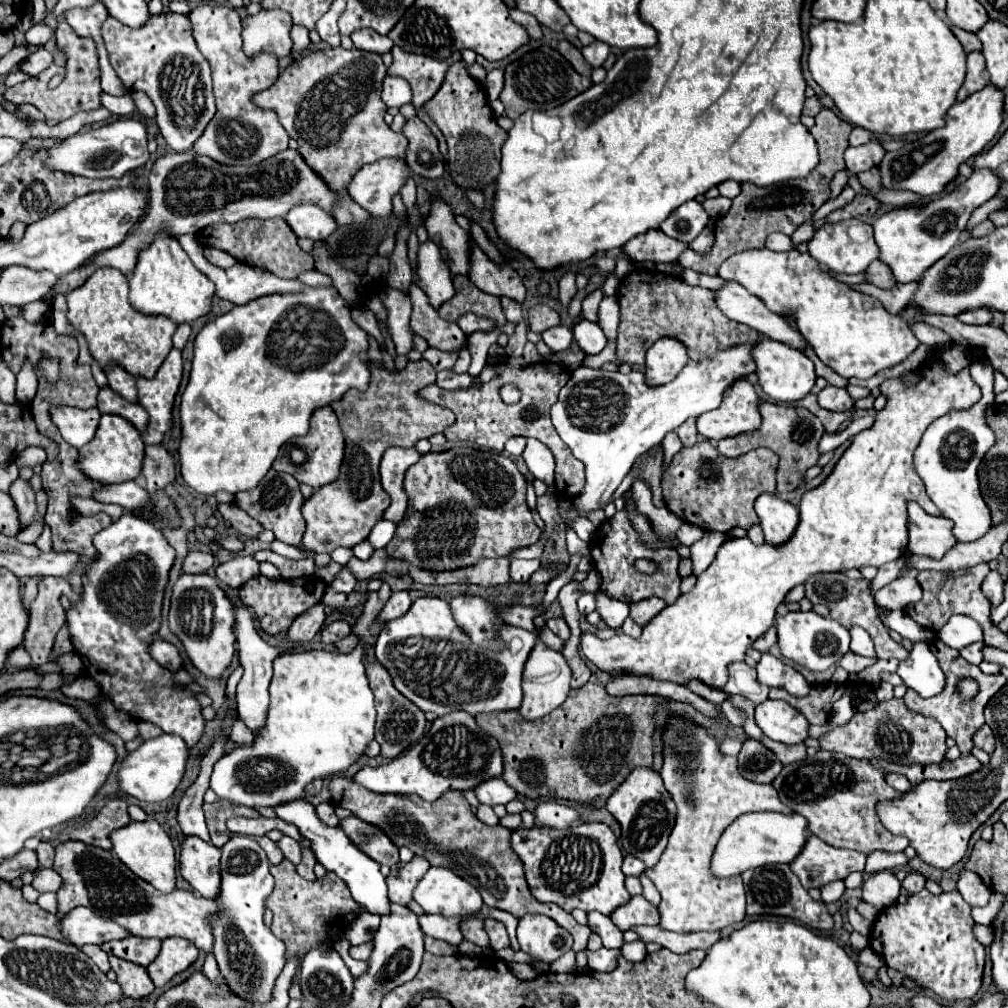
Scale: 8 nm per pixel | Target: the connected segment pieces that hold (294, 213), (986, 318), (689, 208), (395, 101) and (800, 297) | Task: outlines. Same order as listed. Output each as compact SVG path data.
M301 205L291 209L285 217L289 227L297 233L297 237L309 237L313 241L325 241L337 227L333 217L313 205Z
M969 309L957 315L957 319L961 323L969 323L969 325L985 325L991 321L991 313L987 309Z
M687 201L677 207L665 223L661 223L661 231L679 241L693 241L709 223L709 215L697 201Z
M385 77L383 81L383 91L381 91L381 99L387 107L401 107L411 103L413 93L409 83L405 83L401 77Z
M771 249L735 253L723 261L719 277L737 279L779 315L793 313L801 335L811 343L817 357L845 379L869 379L881 369L901 363L919 345L901 315L889 313L879 299L835 281L827 271L819 269L819 263L809 253L799 253L797 249L785 253Z

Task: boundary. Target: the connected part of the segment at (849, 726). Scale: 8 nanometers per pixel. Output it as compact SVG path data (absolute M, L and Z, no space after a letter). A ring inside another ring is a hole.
M893 697L891 701L881 701L877 709L855 713L849 723L833 727L829 733L825 733L819 739L819 745L823 751L831 753L843 753L847 757L855 759L871 759L871 757L881 757L893 763L901 765L929 765L929 763L941 763L947 745L945 745L947 733L937 721L921 717L919 713L913 713L907 709L903 699Z

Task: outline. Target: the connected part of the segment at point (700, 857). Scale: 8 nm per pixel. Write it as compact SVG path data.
M673 719L673 723L663 733L663 743L665 743L665 751L663 751L665 763L661 769L661 777L663 777L665 789L677 803L677 821L669 835L669 843L661 859L657 861L655 867L645 869L643 875L647 875L655 883L657 891L661 893L661 903L657 907L661 917L659 921L661 929L677 931L677 933L719 931L745 917L745 891L743 891L741 877L713 879L713 875L709 873L709 861L723 829L729 827L739 815L749 811L777 811L785 815L791 815L793 811L779 801L777 791L771 785L753 783L745 779L737 767L737 757L723 757L719 753L719 743L713 737L709 737L703 727L697 727L691 721Z

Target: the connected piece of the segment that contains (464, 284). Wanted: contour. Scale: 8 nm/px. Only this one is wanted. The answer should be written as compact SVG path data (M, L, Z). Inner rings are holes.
M455 275L453 285L455 295L437 309L443 319L456 322L465 313L475 313L479 317L491 319L495 325L505 325L501 299L497 295L477 289L467 275Z

